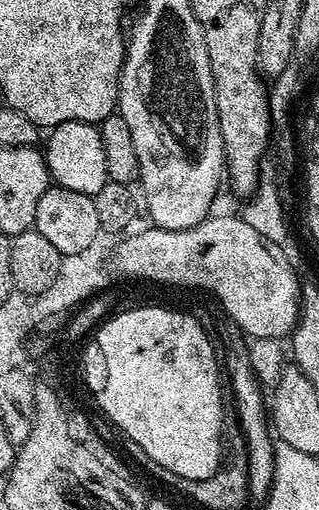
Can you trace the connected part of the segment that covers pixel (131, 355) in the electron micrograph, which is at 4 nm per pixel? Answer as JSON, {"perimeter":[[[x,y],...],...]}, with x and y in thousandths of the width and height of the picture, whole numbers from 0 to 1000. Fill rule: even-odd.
{"perimeter":[[[423,600],[414,608],[376,606],[370,612],[348,616],[345,622],[320,633],[307,645],[304,667],[335,686],[335,714],[345,718],[345,743],[335,747],[335,775],[304,782],[304,796],[313,796],[320,810],[335,825],[361,835],[376,853],[386,851],[411,867],[426,867],[492,912],[511,922],[527,922],[536,929],[552,929],[561,937],[577,937],[577,947],[596,949],[627,945],[668,925],[680,925],[690,902],[687,857],[693,855],[693,778],[687,759],[687,729],[693,710],[674,704],[674,678],[661,673],[665,657],[636,647],[621,629],[596,612],[561,608],[520,608],[511,600]]]}

